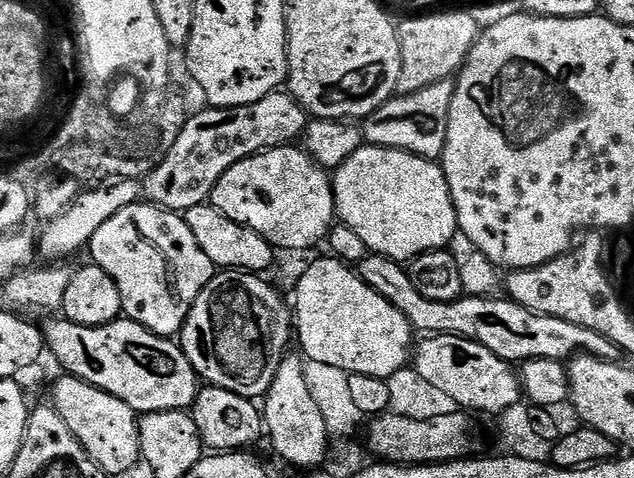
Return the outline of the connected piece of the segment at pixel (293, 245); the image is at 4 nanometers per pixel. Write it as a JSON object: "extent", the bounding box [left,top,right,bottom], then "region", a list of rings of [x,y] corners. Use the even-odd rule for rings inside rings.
{"extent":[210,146,337,252],"region":[[[300,146],[272,148],[269,152],[260,152],[257,156],[238,161],[226,170],[226,174],[222,174],[222,178],[218,178],[210,202],[222,210],[226,218],[234,218],[234,222],[262,234],[262,238],[266,238],[276,250],[289,248],[292,252],[300,252],[303,248],[314,247],[319,240],[321,243],[327,237],[328,229],[337,219],[329,169],[322,167]]]}

